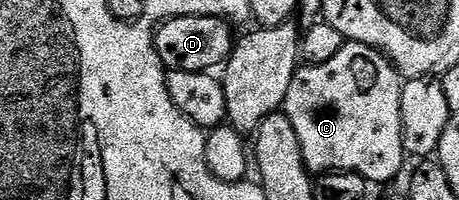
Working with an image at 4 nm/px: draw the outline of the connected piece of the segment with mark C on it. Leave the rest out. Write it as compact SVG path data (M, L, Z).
M348 40L340 44L337 55L329 63L304 64L296 68L293 83L289 83L287 98L283 100L282 112L286 113L297 139L301 143L303 162L315 175L332 171L356 173L368 183L391 181L403 169L405 154L401 135L401 91L403 81L389 58L371 45Z

